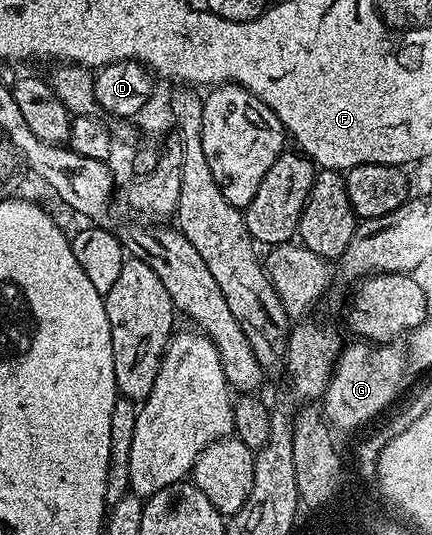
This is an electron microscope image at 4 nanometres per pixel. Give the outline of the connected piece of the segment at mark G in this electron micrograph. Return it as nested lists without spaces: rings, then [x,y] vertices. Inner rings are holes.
[[[353,341],[337,357],[337,366],[323,396],[323,415],[334,428],[361,427],[369,423],[401,391],[401,378],[407,375],[406,352],[397,345],[370,345]]]

